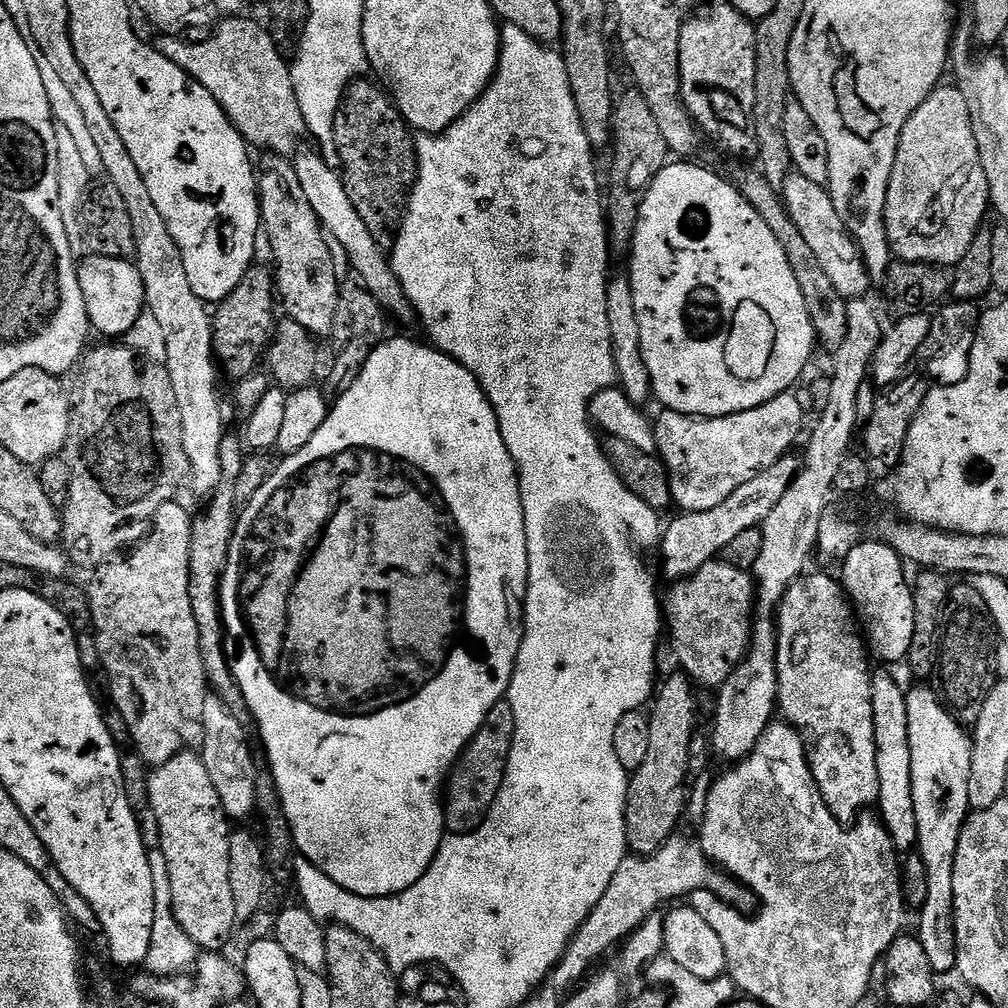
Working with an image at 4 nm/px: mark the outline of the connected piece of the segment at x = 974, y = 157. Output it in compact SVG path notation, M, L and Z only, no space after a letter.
M938 86L928 99L922 101L918 110L914 110L898 142L884 211L886 238L897 261L955 266L962 262L966 250L970 250L970 242L974 242L974 238L985 227L984 215L990 212L986 170L982 170L978 142L974 142L970 106L966 106L966 98L962 98L959 87L944 87Z

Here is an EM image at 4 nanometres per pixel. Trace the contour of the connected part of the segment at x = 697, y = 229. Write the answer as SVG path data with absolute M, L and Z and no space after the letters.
M696 162L665 164L662 171L653 178L644 196L630 253L634 310L638 313L638 334L642 334L642 362L646 362L646 370L650 370L653 397L657 401L660 399L669 412L681 412L687 416L729 416L754 410L754 406L762 406L770 402L770 398L795 389L796 379L811 362L812 351L818 348L818 341L810 322L810 310L806 310L806 298L802 298L798 278L794 278L794 270L790 270L790 261L787 260L778 238L774 238L774 230L770 230L770 226L762 222L758 210L754 210L754 206L746 202L746 198L736 189L731 179L724 177L723 180L718 173L692 163Z

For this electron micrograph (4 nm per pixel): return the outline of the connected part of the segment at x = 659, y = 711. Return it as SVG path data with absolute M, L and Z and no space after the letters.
M676 670L673 676L664 680L664 685L657 687L651 701L648 725L650 726L650 750L646 750L646 762L631 773L628 781L628 801L626 802L626 838L633 853L648 856L657 852L677 831L676 823L686 812L686 781L688 780L688 759L692 733L697 731L696 696L692 693L694 684L683 671Z

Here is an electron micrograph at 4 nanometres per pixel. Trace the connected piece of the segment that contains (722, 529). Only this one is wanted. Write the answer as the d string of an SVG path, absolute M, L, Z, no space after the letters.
M792 454L786 455L764 468L762 474L750 478L746 486L738 486L738 490L734 490L734 494L730 494L730 498L719 506L701 512L685 512L677 515L677 520L670 521L664 532L664 541L660 544L660 556L664 559L664 572L669 576L669 581L688 579L702 566L713 563L736 535L761 527L764 520L770 518L770 510L778 506L786 490L790 490L790 482L794 482L800 472L801 461L794 457Z

